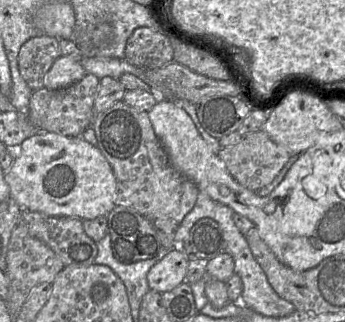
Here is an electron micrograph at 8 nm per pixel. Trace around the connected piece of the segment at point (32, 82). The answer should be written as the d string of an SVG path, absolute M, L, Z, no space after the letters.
M40 34L22 45L18 67L32 91L44 88L44 77L60 56L59 39L52 36Z

